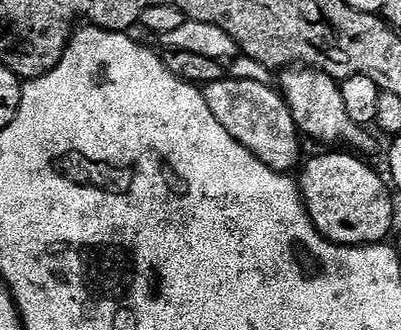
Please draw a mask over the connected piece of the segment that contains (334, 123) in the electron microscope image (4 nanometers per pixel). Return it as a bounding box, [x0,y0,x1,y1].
[279,67,373,155]

